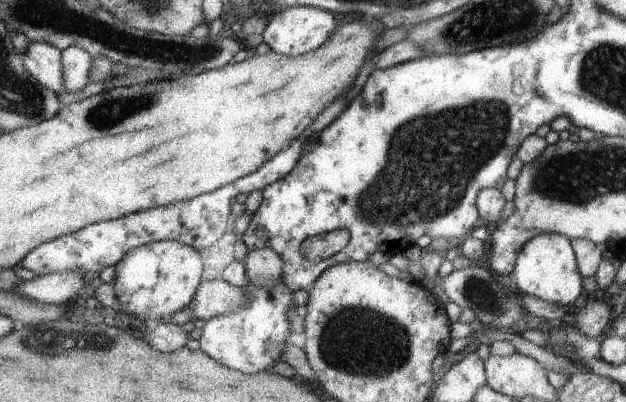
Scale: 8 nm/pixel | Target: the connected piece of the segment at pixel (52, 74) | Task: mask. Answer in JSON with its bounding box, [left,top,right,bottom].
[23,40,66,93]

